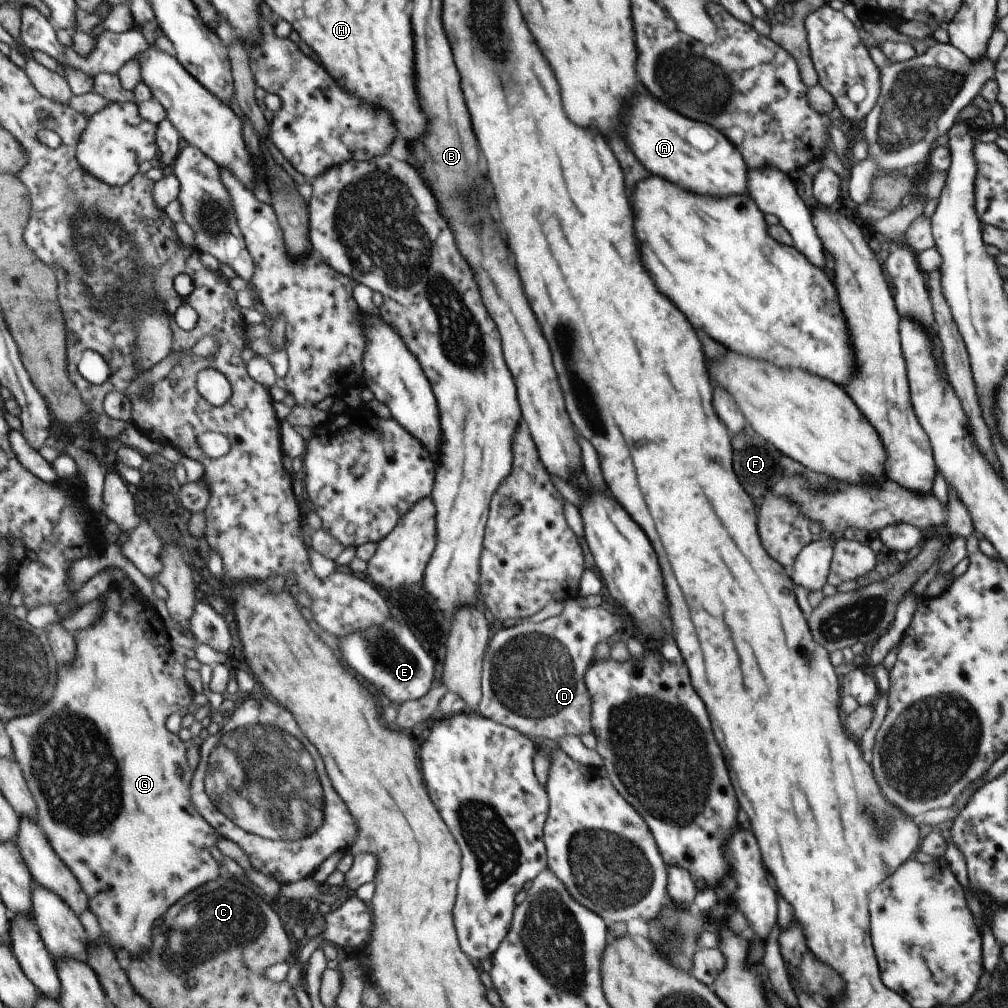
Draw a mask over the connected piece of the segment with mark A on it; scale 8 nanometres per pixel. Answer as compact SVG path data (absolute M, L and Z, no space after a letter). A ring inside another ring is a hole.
M649 94L635 96L629 108L631 108L631 112L627 112L627 116L625 116L625 124L627 124L625 138L627 138L629 150L653 176L669 178L669 182L677 182L677 186L685 186L685 190L689 190L693 194L707 194L707 196L717 196L717 198L732 197L737 194L747 195L747 164L735 144L731 141L727 142L717 130L713 130L707 124L683 118L681 114L677 114L673 110L667 110L661 102L655 102ZM691 144L697 144L699 148L703 148L701 144L713 144L713 146L703 152L703 150L695 150Z

